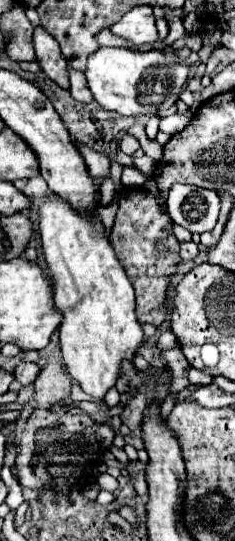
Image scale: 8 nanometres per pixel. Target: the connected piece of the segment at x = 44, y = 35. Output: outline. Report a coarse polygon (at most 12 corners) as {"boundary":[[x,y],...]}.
{"boundary":[[43,27],[33,33],[37,61],[51,81],[69,89],[67,61]]}

